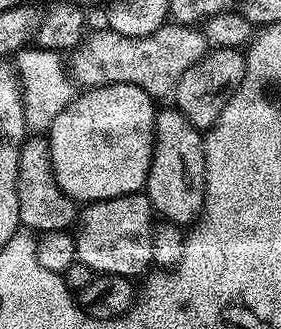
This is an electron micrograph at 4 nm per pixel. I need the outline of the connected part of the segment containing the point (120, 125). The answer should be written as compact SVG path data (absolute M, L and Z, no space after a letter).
M65 107L50 126L48 140L51 165L62 192L89 205L101 199L136 195L145 188L150 162L154 157L154 138L150 136L150 115L94 115L94 107Z

